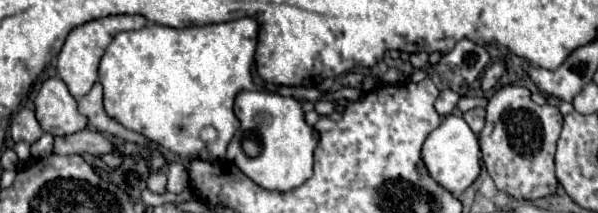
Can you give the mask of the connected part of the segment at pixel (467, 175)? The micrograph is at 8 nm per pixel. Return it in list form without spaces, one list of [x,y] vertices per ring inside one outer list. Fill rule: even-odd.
[[[447,115],[443,117],[441,125],[429,133],[429,137],[423,143],[421,149],[423,165],[427,167],[427,173],[441,185],[447,187],[453,195],[463,193],[479,175],[481,169],[481,149],[477,135],[471,131],[471,127],[465,123],[463,117]]]

